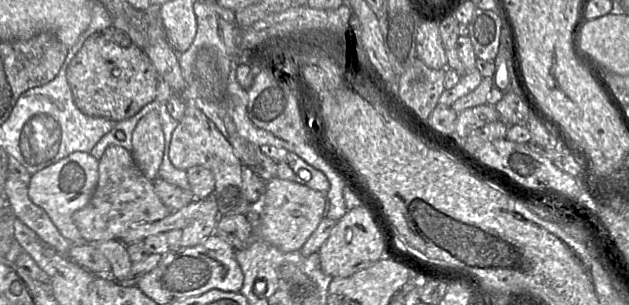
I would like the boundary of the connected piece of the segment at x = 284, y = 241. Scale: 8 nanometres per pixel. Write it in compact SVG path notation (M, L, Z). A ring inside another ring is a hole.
M272 178L266 183L265 204L257 236L282 252L300 251L324 216L327 216L328 210L326 194L304 184Z

